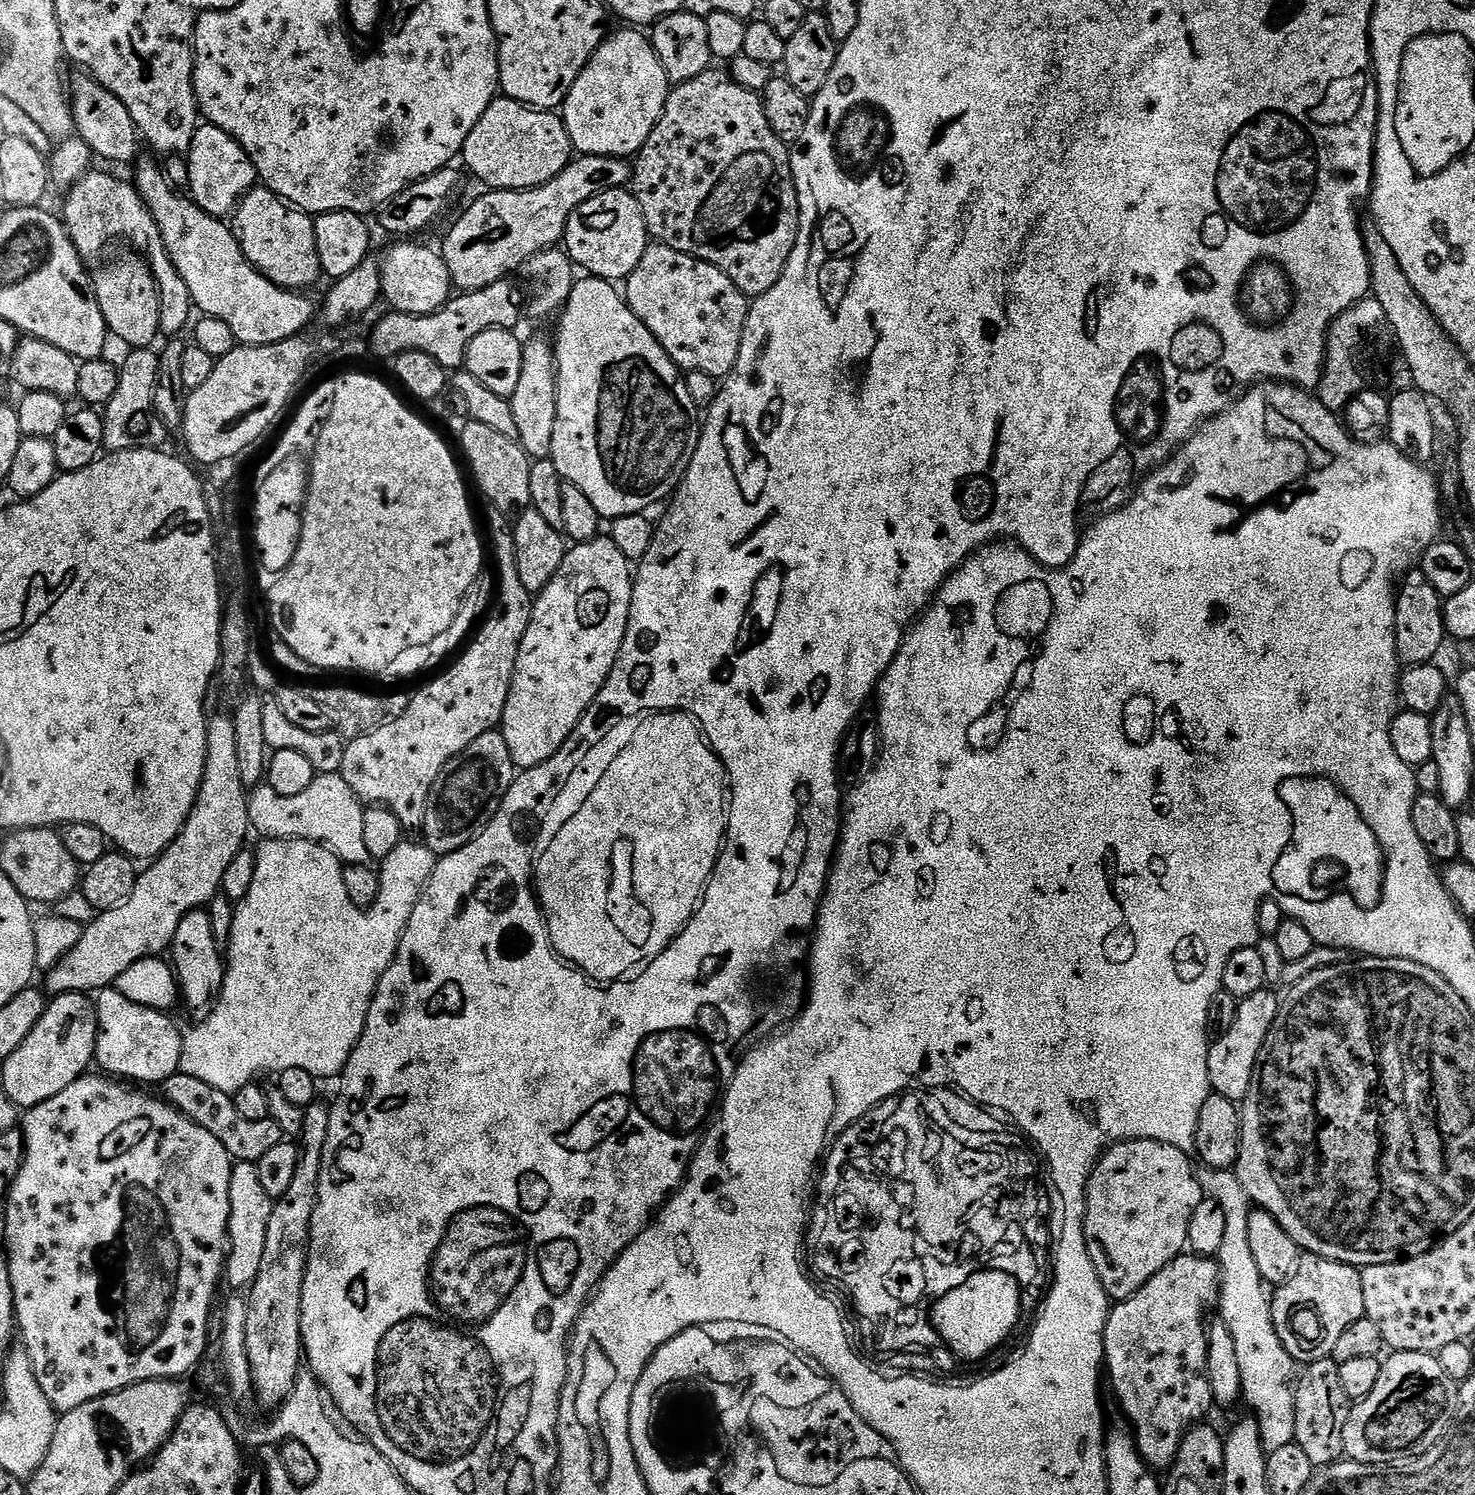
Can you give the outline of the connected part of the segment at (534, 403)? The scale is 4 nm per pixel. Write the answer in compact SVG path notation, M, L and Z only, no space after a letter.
M536 336L524 344L522 374L518 390L510 397L514 423L518 425L518 443L532 460L547 460L552 455L554 422L556 421L556 354L551 339Z

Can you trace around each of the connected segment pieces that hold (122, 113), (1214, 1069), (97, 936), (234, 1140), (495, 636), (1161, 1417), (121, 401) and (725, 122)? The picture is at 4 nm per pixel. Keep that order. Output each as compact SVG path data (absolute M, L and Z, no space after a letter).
M80 74L70 84L70 103L72 117L76 123L79 139L90 146L93 157L113 160L116 164L131 165L137 159L136 151L142 148L142 137L136 130L134 118L130 118L130 110L122 106L122 102L110 90L106 90L99 82L87 74Z
M1266 986L1258 990L1258 994L1250 994L1250 998L1241 1000L1238 1014L1234 1014L1234 1026L1230 1026L1226 1034L1217 1036L1211 1041L1208 1050L1208 1082L1215 1095L1237 1102L1243 1102L1248 1097L1258 1054L1262 1054L1266 1034L1270 1034L1280 1013L1281 997L1279 995L1276 997L1272 992L1275 991Z
M231 715L212 716L208 722L206 734L206 770L202 774L202 786L198 790L198 798L194 802L188 820L182 826L178 838L164 851L161 856L149 863L148 868L139 873L136 885L130 898L117 908L111 908L99 913L91 924L85 927L78 946L58 962L43 977L43 987L49 997L83 992L85 994L99 993L102 988L113 987L134 962L142 962L151 956L160 956L167 953L172 947L174 930L178 930L178 922L186 918L186 914L203 909L220 891L222 874L230 867L230 862L238 858L238 854L245 851L244 839L250 836L248 822L248 794L249 789L244 787L242 773L238 767L238 749L234 743L234 722Z
M175 1072L173 1076L164 1080L162 1099L171 1108L177 1108L182 1115L190 1118L190 1122L202 1126L202 1130L210 1130L210 1134L214 1134L214 1138L218 1138L218 1142L226 1146L233 1161L256 1165L271 1148L285 1143L286 1137L278 1122L270 1118L262 1122L250 1122L247 1118L242 1118L231 1096L226 1095L222 1090L214 1090L214 1086L201 1082L199 1078L190 1078L190 1074L185 1072Z
M489 513L488 524L496 543L496 568L500 571L500 597L492 617L481 626L472 645L437 680L413 695L406 714L364 736L351 737L344 745L339 773L350 782L350 790L365 805L389 808L409 833L423 829L430 790L446 762L462 754L474 738L482 738L482 734L493 731L503 721L518 650L526 626L530 626L534 596L518 578L513 525L505 513Z
M1181 1254L1173 1258L1138 1294L1129 1300L1111 1305L1104 1327L1104 1368L1106 1380L1112 1383L1112 1392L1124 1411L1123 1419L1132 1429L1140 1457L1153 1470L1167 1470L1176 1460L1182 1438L1208 1411L1214 1401L1210 1378L1206 1370L1208 1334L1206 1319L1208 1308L1215 1309L1220 1302L1220 1265L1215 1259L1195 1254Z
M134 348L129 356L118 364L118 390L114 390L114 398L103 405L104 446L109 453L138 450L139 448L159 449L169 429L158 418L154 410L154 394L158 386L158 370L160 369L160 352L152 348Z
M713 66L708 71L698 74L698 78L677 84L669 91L660 121L654 126L650 138L646 138L646 142L634 157L630 191L642 210L642 218L648 227L649 237L655 243L670 246L670 250L678 250L682 254L690 254L702 262L710 262L710 266L718 266L718 270L722 270L722 274L726 274L726 278L730 278L730 282L738 286L743 296L755 298L766 294L776 285L778 278L782 278L786 262L794 250L800 229L798 194L792 177L789 145L784 144L778 138L778 134L774 134L774 130L770 130L770 122L766 122L761 93L751 92L738 86L727 71L719 72L718 68Z

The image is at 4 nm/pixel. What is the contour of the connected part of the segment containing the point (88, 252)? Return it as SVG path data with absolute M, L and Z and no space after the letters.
M89 170L78 183L67 189L64 200L64 216L62 223L68 232L78 254L86 262L103 261L104 251L112 244L112 235L121 232L135 251L143 256L152 270L152 276L160 291L160 330L165 337L176 338L193 323L194 305L190 286L186 286L182 274L178 274L178 266L170 262L170 254L166 254L166 246L162 242L162 234L144 204L144 199L137 194L135 187L108 172Z

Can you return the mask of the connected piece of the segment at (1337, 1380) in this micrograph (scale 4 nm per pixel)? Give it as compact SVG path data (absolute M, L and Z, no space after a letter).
M1329 1358L1307 1365L1295 1385L1296 1439L1317 1469L1327 1468L1344 1456L1344 1431L1350 1411L1350 1401L1342 1386L1340 1366Z

